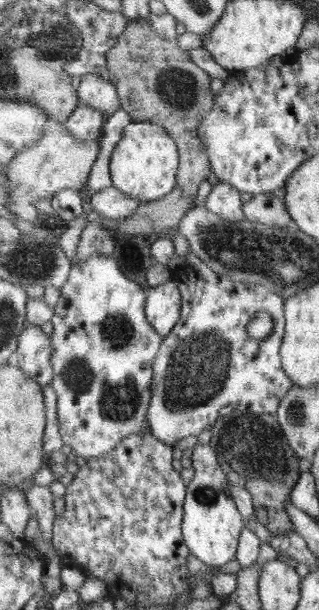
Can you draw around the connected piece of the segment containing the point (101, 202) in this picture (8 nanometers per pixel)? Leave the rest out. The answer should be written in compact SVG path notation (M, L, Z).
M114 185L103 188L92 195L89 208L103 218L116 221L129 218L142 203L122 192Z

